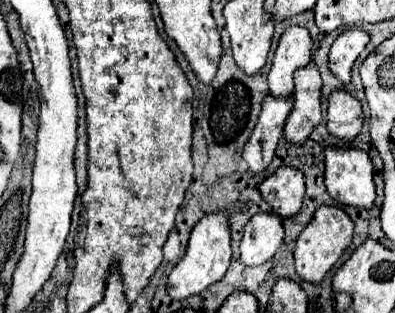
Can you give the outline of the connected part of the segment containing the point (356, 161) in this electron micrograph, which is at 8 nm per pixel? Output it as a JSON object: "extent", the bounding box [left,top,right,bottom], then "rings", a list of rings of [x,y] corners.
{"extent":[324,147,376,209],"rings":[[[328,147],[324,149],[324,185],[328,189],[328,195],[342,205],[352,205],[352,207],[364,207],[370,209],[374,199],[376,199],[376,191],[374,191],[374,169],[372,163],[368,159],[368,153],[362,149],[340,149],[340,147]]]}

